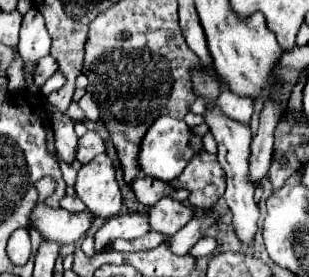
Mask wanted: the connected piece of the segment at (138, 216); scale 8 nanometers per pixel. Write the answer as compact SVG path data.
M125 213L115 215L105 222L95 233L95 249L103 251L107 249L115 239L137 239L149 233L149 219L147 213Z

